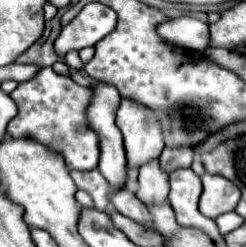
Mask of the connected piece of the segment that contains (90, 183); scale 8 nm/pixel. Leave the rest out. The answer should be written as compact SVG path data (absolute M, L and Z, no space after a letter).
M93 169L93 171L71 171L71 177L75 179L79 189L87 191L93 197L95 209L105 211L109 207L109 183L99 173L99 169Z

